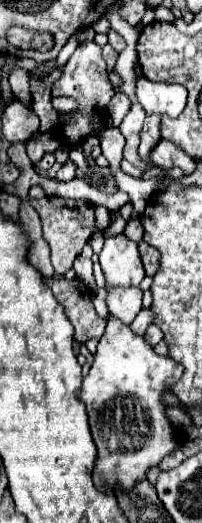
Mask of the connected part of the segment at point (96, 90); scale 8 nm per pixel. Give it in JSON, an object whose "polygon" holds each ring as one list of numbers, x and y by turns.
{"polygon":[[95,41,79,43,71,59,67,61,63,75,55,81,51,97,73,97,77,101,77,111,71,111,71,119,59,127,59,135,67,145,81,145,93,131,99,131,107,123,107,105,115,95,113,85,107,79,107,63,101,55,101,47]]}

